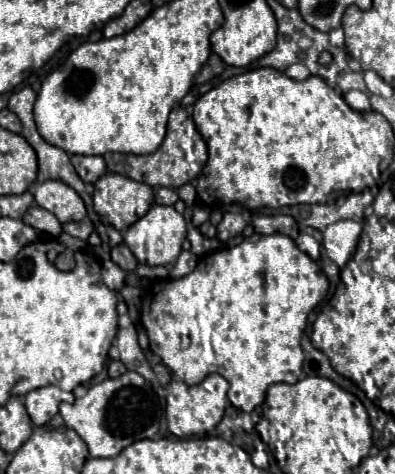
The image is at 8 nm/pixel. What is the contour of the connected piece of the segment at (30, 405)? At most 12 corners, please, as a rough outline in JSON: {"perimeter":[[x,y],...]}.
{"perimeter":[[56,385],[30,391],[24,399],[33,425],[46,425],[60,401],[74,395]]}

